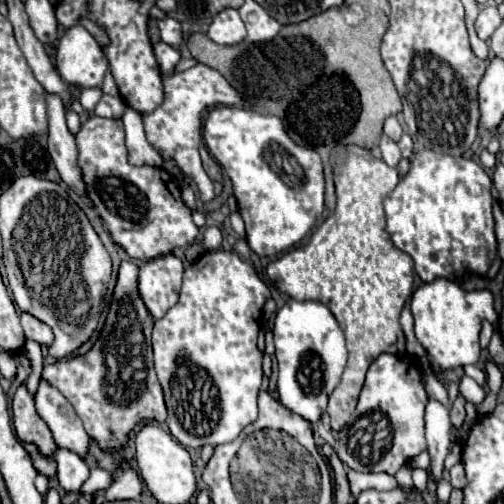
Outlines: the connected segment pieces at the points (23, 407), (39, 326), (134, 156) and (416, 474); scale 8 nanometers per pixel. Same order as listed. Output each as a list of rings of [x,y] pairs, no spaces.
[[[22,384],[12,400],[12,414],[14,414],[14,428],[16,434],[22,442],[30,442],[36,444],[38,452],[42,456],[52,456],[58,446],[52,438],[50,428],[42,422],[42,418],[38,416],[36,408],[34,408],[34,398],[32,394],[26,390],[26,386]]]
[[[22,314],[22,328],[24,328],[24,336],[30,340],[36,340],[42,346],[50,346],[54,340],[52,328],[48,328],[48,324],[40,322],[38,318],[34,318],[32,314]]]
[[[128,108],[128,112],[122,118],[124,122],[124,132],[126,132],[126,148],[128,148],[128,162],[134,166],[162,166],[160,154],[148,144],[144,136],[144,126],[142,126],[142,114]]]
[[[415,468],[412,471],[412,479],[417,490],[423,492],[428,485],[428,473],[424,469]]]

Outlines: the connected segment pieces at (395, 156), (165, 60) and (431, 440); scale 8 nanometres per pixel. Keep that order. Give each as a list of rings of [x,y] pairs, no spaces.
[[[382,136],[382,142],[380,142],[380,150],[382,150],[382,160],[388,164],[388,166],[398,166],[402,154],[400,154],[400,148],[394,140],[388,140],[388,136]]]
[[[158,42],[154,44],[154,54],[156,54],[156,60],[158,60],[158,66],[164,74],[172,74],[174,72],[174,66],[178,64],[180,60],[180,52],[164,42]]]
[[[428,398],[426,404],[426,440],[428,440],[428,452],[432,456],[432,468],[430,474],[432,478],[440,480],[442,478],[442,470],[444,470],[444,458],[450,452],[450,430],[452,430],[452,422],[450,422],[450,410],[448,406],[440,404],[438,400]]]

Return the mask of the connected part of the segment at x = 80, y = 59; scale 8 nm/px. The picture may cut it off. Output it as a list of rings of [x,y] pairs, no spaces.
[[[72,26],[58,40],[56,70],[70,86],[98,88],[108,70],[108,60],[86,28]]]

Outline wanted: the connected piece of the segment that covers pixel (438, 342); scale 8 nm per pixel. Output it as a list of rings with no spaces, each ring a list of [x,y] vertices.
[[[444,278],[422,284],[412,294],[410,310],[414,314],[414,332],[418,342],[426,348],[430,358],[442,370],[476,364],[480,358],[480,344],[478,344],[480,322],[488,320],[490,324],[494,324],[498,320],[490,290],[464,292],[458,284]]]

